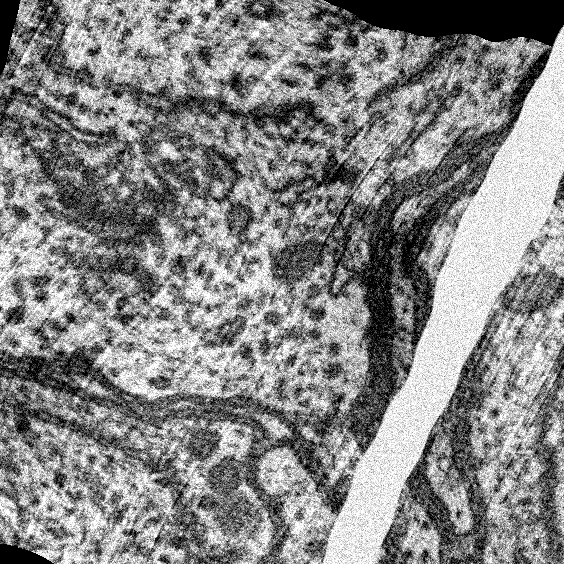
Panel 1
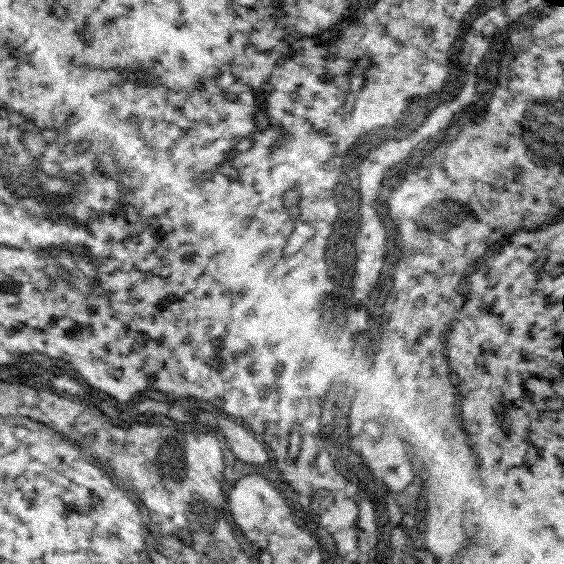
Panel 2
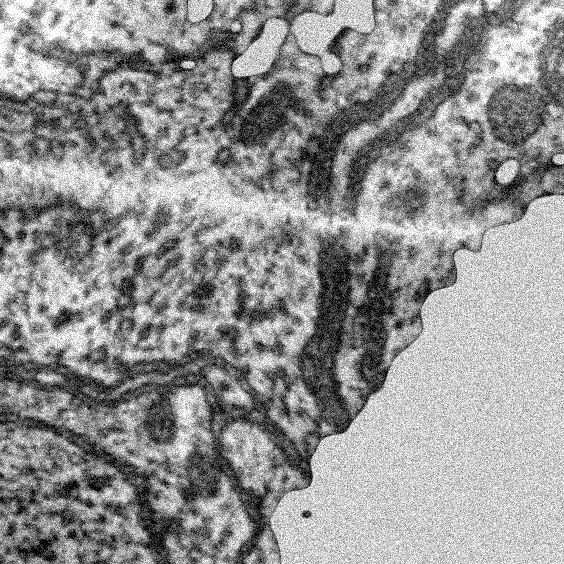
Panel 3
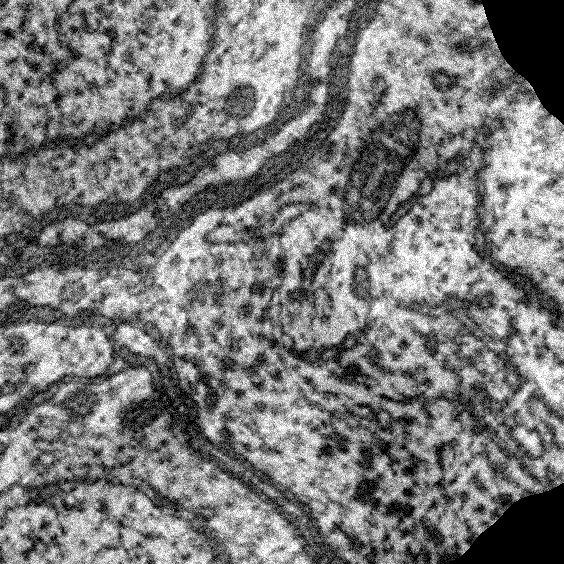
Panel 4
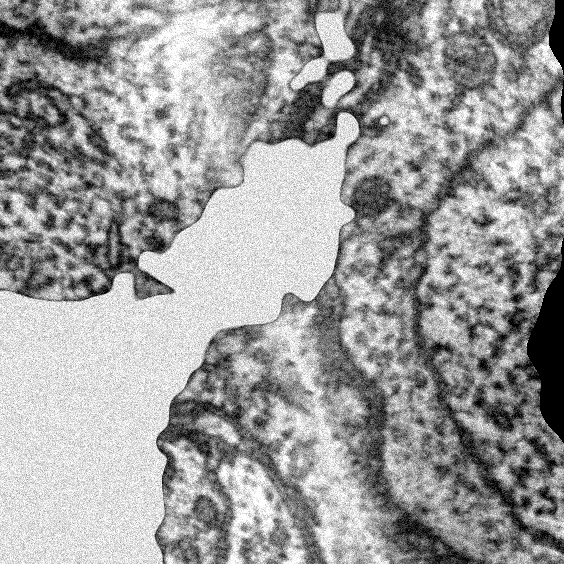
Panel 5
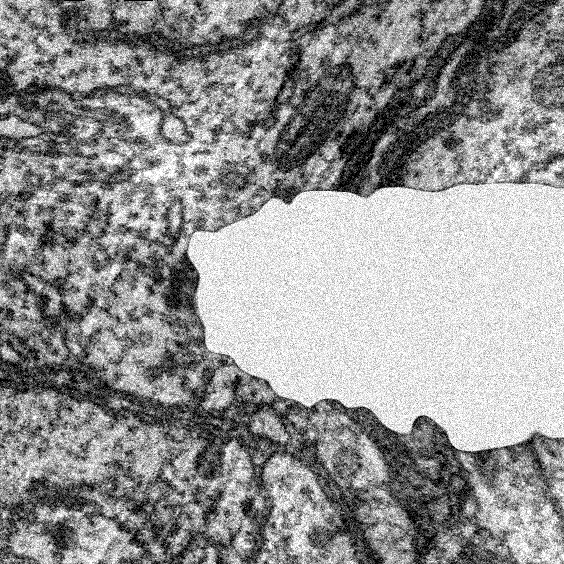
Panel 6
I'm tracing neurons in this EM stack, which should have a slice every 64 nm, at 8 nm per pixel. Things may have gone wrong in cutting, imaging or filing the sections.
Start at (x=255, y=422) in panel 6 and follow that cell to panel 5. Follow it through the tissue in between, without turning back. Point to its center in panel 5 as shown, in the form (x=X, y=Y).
(x=211, y=424)

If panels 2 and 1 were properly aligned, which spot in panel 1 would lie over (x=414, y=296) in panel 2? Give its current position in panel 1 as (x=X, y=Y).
(x=500, y=376)

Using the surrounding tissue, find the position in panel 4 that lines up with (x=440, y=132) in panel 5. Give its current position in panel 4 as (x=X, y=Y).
(x=250, y=22)

